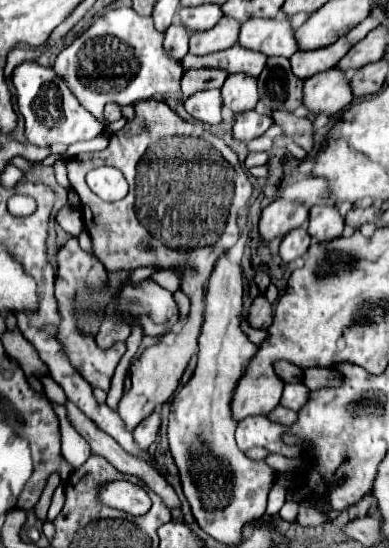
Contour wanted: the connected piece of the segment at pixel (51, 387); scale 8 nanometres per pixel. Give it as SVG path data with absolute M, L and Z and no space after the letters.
M45 376L40 379L42 385L44 386L44 393L46 397L53 403L59 405L65 405L67 402L67 397L61 387L50 377Z

